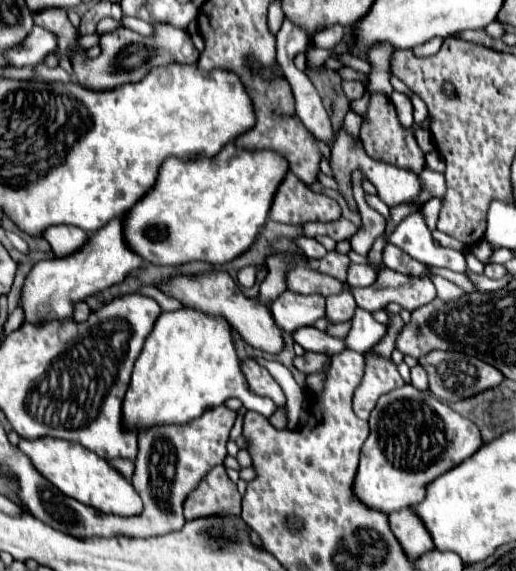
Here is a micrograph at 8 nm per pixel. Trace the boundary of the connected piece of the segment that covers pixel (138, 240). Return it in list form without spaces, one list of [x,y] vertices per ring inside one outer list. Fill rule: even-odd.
[[[232,142],[226,144],[214,158],[178,160],[168,158],[162,162],[154,186],[122,216],[122,236],[128,248],[144,262],[156,266],[182,266],[188,262],[226,264],[244,254],[256,240],[266,222],[272,196],[288,172],[288,162],[272,152],[248,152]]]

